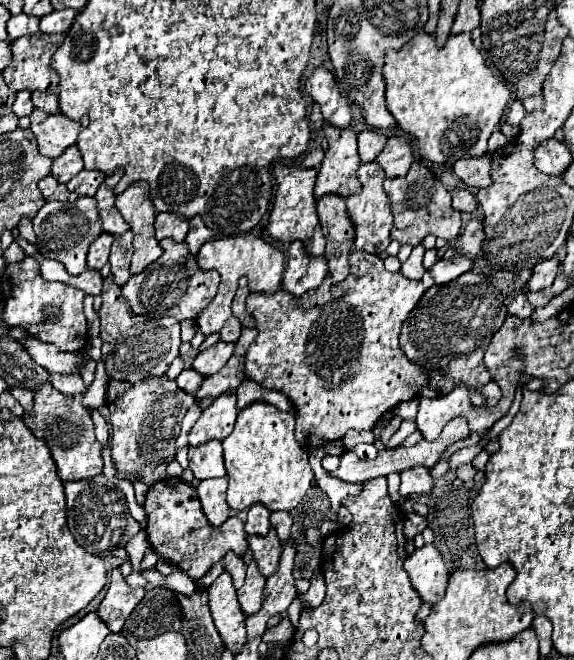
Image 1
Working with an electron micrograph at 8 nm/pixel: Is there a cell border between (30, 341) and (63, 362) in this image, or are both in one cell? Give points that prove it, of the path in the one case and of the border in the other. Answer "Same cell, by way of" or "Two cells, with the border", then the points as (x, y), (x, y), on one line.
Same cell, by way of (52, 359)

